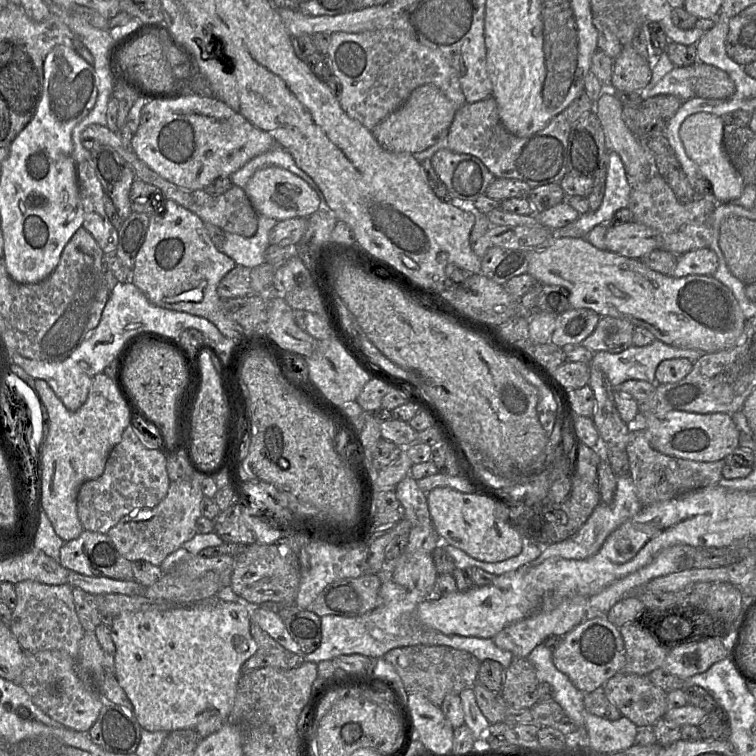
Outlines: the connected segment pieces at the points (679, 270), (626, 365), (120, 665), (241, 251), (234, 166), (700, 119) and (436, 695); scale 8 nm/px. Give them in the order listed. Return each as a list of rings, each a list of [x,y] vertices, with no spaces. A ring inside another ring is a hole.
[[[709,247],[688,251],[677,258],[677,262],[670,276],[713,275],[718,267],[718,256]]]
[[[655,339],[645,346],[631,346],[619,353],[598,351],[594,353],[590,368],[601,370],[613,387],[627,380],[656,383],[655,372],[666,359],[687,358],[695,362],[704,352],[679,348]]]
[[[216,596],[191,607],[122,613],[114,618],[111,638],[115,644],[115,676],[133,706],[141,728],[171,732],[195,726],[211,717],[226,720],[232,711],[242,665],[258,649],[250,633],[251,608],[225,602]]]
[[[258,214],[258,227],[251,237],[225,232],[224,244],[219,249],[232,258],[236,265],[253,268],[265,261],[265,250],[270,245],[269,232],[278,220]]]
[[[185,92],[164,100],[149,100],[141,110],[140,125],[131,144],[139,159],[161,177],[181,188],[197,190],[221,176],[230,177],[250,159],[271,149],[276,140],[216,97]]]
[[[710,113],[688,116],[681,124],[679,135],[688,157],[698,167],[698,174],[712,184],[714,197],[719,203],[729,203],[739,198],[745,187],[742,176],[730,162],[723,145],[723,117]]]
[[[414,645],[394,648],[383,658],[400,676],[407,693],[421,693],[434,705],[441,706],[448,694],[459,694],[477,682],[480,661],[469,652],[449,646]]]

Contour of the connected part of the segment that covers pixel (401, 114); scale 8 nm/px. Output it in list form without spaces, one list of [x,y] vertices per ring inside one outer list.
[[[424,84],[415,88],[398,109],[379,122],[371,131],[384,149],[414,154],[432,146],[442,132],[449,129],[457,109],[438,87]]]

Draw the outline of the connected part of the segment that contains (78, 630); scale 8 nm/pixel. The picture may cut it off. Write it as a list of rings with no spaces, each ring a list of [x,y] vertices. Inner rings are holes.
[[[25,580],[14,585],[17,603],[12,612],[10,630],[25,652],[59,650],[78,659],[79,643],[85,633],[73,600],[69,584],[50,585]]]

